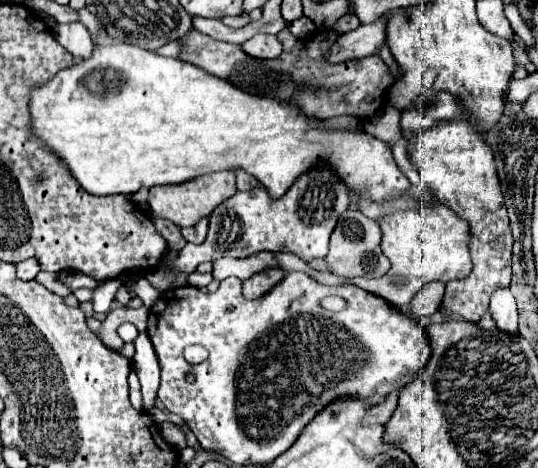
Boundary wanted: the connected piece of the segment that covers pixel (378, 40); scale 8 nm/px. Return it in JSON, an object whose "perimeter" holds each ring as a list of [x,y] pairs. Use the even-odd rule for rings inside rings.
{"perimeter":[[[384,18],[376,20],[374,24],[360,24],[356,30],[338,36],[336,42],[330,46],[330,54],[326,54],[326,62],[364,58],[376,54],[382,44],[386,44]]]}

